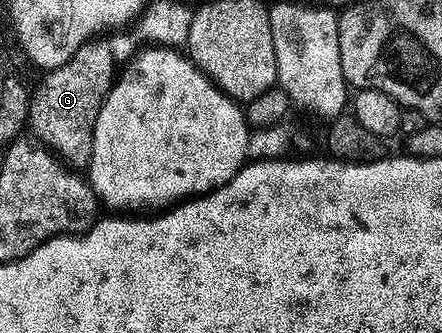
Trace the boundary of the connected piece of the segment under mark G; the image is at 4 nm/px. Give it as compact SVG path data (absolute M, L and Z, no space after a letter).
M94 37L86 41L84 45L77 50L72 57L70 57L62 67L54 67L48 72L49 75L41 83L41 88L38 91L34 90L31 95L31 102L29 105L29 123L31 127L34 127L36 136L41 139L43 143L53 152L55 152L68 166L74 169L88 168L91 157L93 156L93 146L95 145L95 121L99 117L99 109L103 105L106 95L109 93L109 88L113 86L115 82L115 71L113 75L113 63L115 64L115 56L111 45L108 41L101 37Z

